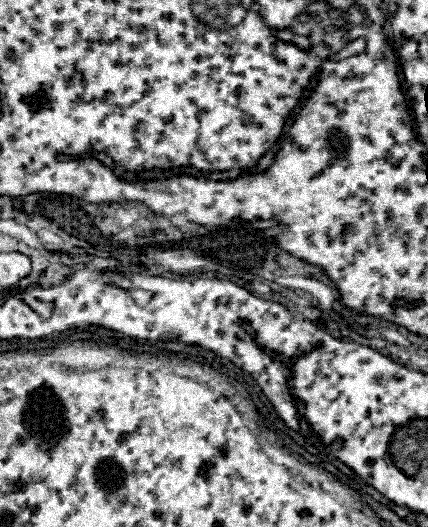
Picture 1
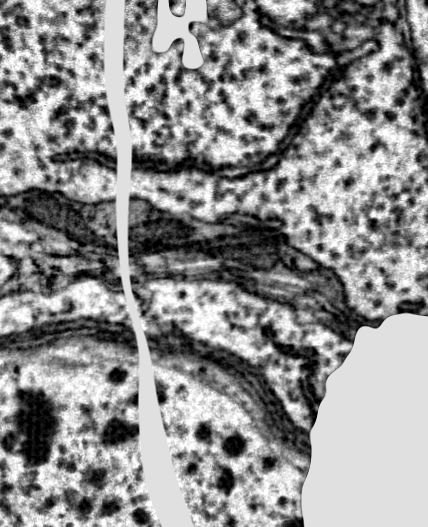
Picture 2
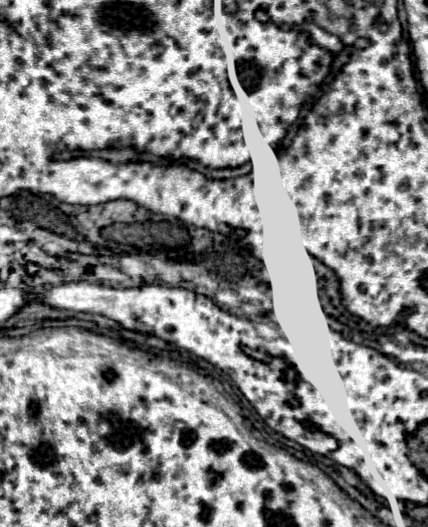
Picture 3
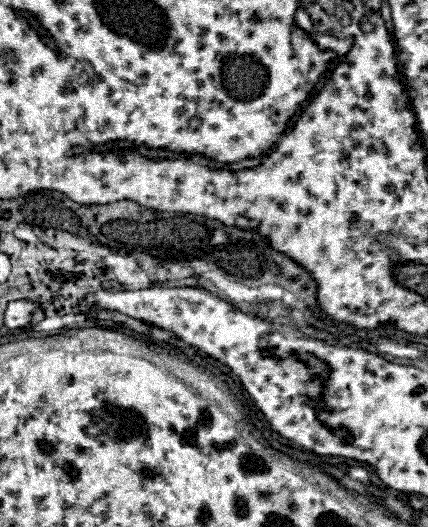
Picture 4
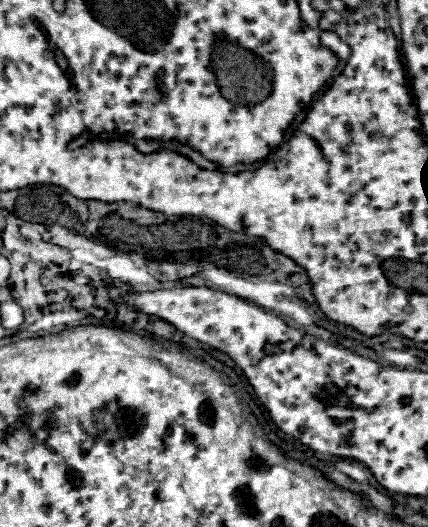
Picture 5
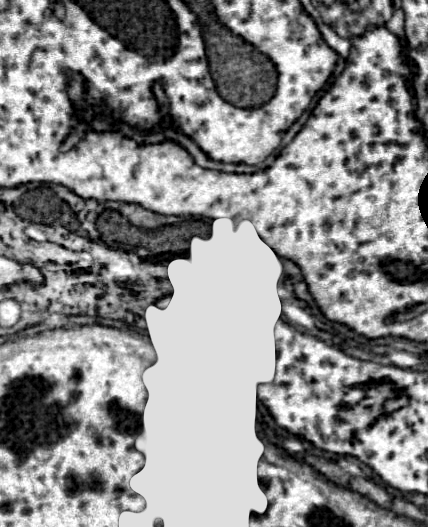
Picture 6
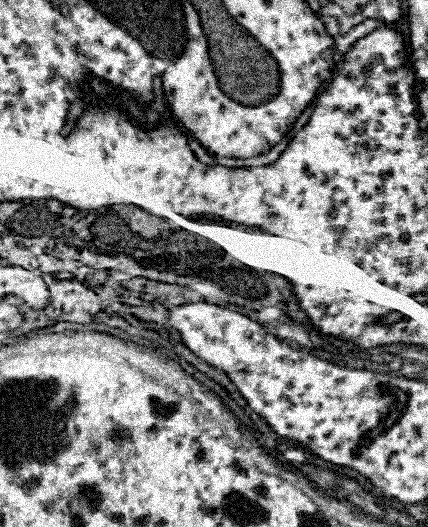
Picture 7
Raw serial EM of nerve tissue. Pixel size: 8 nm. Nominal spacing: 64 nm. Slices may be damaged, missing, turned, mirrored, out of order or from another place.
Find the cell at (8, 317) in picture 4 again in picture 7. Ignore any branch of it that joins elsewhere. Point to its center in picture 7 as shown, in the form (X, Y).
(6, 318)

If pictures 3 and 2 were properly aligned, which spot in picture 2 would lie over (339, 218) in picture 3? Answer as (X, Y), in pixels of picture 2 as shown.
(334, 219)

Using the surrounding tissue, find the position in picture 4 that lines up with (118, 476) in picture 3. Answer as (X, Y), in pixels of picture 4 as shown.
(119, 468)

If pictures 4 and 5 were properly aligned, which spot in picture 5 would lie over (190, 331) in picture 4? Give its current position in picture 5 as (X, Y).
(193, 326)

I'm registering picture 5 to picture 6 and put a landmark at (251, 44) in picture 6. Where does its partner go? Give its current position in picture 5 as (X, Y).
(251, 44)

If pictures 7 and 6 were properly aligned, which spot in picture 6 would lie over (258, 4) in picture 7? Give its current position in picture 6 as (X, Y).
(257, 8)

